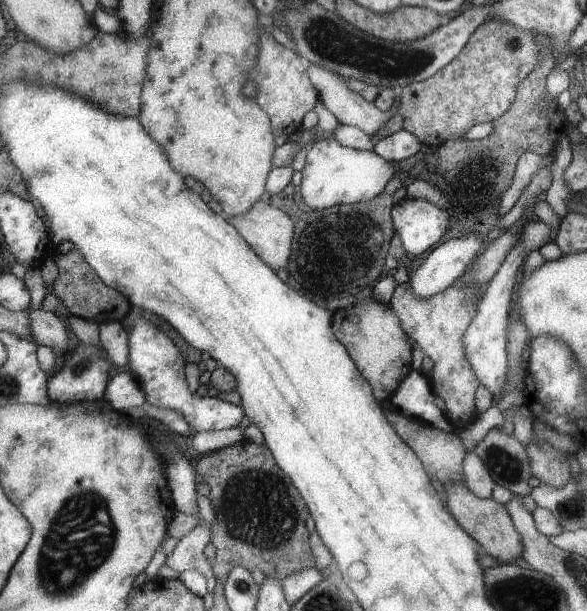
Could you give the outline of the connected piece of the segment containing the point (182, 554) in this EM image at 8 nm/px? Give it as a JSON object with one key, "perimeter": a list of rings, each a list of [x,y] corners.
{"perimeter":[[[206,520],[197,524],[190,532],[179,539],[175,549],[167,554],[165,563],[174,570],[182,572],[196,570],[206,580],[206,591],[214,589],[215,573],[213,572],[212,560],[204,556],[204,548],[211,541],[210,527]]]}

